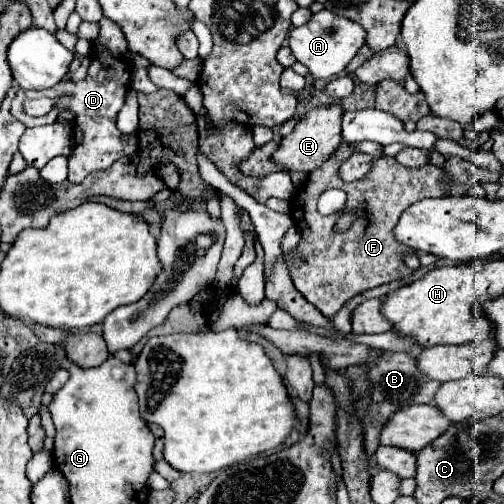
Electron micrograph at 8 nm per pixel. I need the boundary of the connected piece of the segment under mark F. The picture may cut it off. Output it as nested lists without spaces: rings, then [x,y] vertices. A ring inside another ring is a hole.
[[[343,142],[325,166],[307,176],[291,208],[291,216],[303,234],[299,252],[305,258],[299,268],[291,268],[291,278],[305,300],[317,306],[325,316],[335,314],[349,298],[363,290],[413,274],[413,270],[403,264],[403,256],[415,254],[415,250],[397,242],[393,228],[405,208],[427,196],[447,196],[451,184],[447,172],[441,168],[403,168],[395,158],[379,158],[361,180],[343,182],[339,178],[339,166],[351,154],[351,146]],[[329,188],[347,192],[347,210],[355,214],[355,220],[345,232],[333,232],[339,216],[321,216],[317,212],[317,198]]]

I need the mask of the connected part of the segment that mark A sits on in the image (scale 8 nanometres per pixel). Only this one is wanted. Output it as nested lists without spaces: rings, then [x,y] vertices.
[[[321,10],[311,16],[311,20],[299,28],[293,28],[289,32],[289,48],[293,56],[307,66],[309,74],[313,78],[331,78],[345,70],[345,66],[351,62],[351,58],[357,54],[357,50],[365,44],[365,30],[357,26],[357,22],[337,16],[331,10]]]

